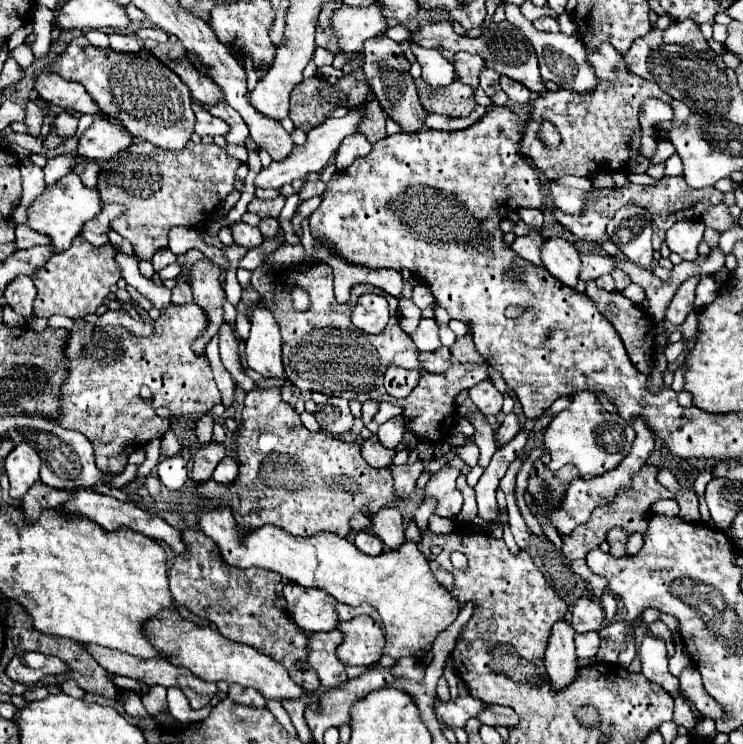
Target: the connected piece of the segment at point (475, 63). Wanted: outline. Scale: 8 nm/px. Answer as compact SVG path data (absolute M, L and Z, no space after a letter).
M457 52L455 54L455 74L459 76L461 82L469 84L471 88L479 86L479 72L483 70L483 58L477 54L467 54L467 52Z

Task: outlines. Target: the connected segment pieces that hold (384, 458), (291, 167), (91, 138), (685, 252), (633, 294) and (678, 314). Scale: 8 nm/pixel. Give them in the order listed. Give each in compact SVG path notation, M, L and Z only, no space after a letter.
M375 436L365 440L363 446L361 446L361 454L363 458L367 460L369 466L373 468L383 468L383 466L389 466L393 456L397 454L397 450L387 450Z
M351 108L347 112L347 116L343 116L343 118L327 118L325 122L321 122L319 126L315 126L307 134L307 142L303 146L297 146L289 154L289 158L281 160L281 162L271 162L269 168L263 168L255 178L255 186L257 188L281 188L283 184L291 184L293 180L303 178L309 172L321 172L329 164L329 160L337 154L343 138L349 134L355 134L359 130L361 122L363 122L363 110L361 108Z
M95 118L95 122L79 138L77 154L93 160L115 158L115 154L127 150L133 144L131 132L119 126L113 118Z
M689 220L689 222L675 222L669 230L667 230L667 246L671 248L671 252L677 252L683 260L695 260L697 248L703 240L703 222L701 220Z
M631 284L631 286L629 286L629 288L625 288L621 294L623 294L625 298L629 298L631 302L635 302L635 304L641 304L641 302L643 302L643 298L645 298L643 288L641 288L641 286L637 286L637 284Z
M693 276L681 284L681 288L677 290L675 298L673 298L669 305L665 319L675 325L683 324L694 308L695 290L699 280L700 276Z

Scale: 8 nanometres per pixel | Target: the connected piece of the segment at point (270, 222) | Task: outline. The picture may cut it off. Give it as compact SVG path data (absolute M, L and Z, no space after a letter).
M265 218L265 220L261 220L259 230L261 230L261 234L263 234L265 240L267 240L267 238L271 238L271 236L275 236L275 234L279 232L279 222L273 220L273 218Z

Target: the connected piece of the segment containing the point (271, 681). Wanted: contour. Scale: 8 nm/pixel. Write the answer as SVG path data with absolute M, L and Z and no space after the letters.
M163 610L159 612L149 624L147 624L147 636L151 644L157 650L163 650L167 654L167 660L175 666L189 668L197 678L205 682L227 682L227 684L239 684L243 688L255 688L263 694L265 700L301 700L309 696L307 690L303 690L297 682L291 680L287 670L279 666L273 658L267 658L259 650L247 646L247 644L235 644L221 636L219 632L211 628L195 626L193 622L181 618L177 612Z

